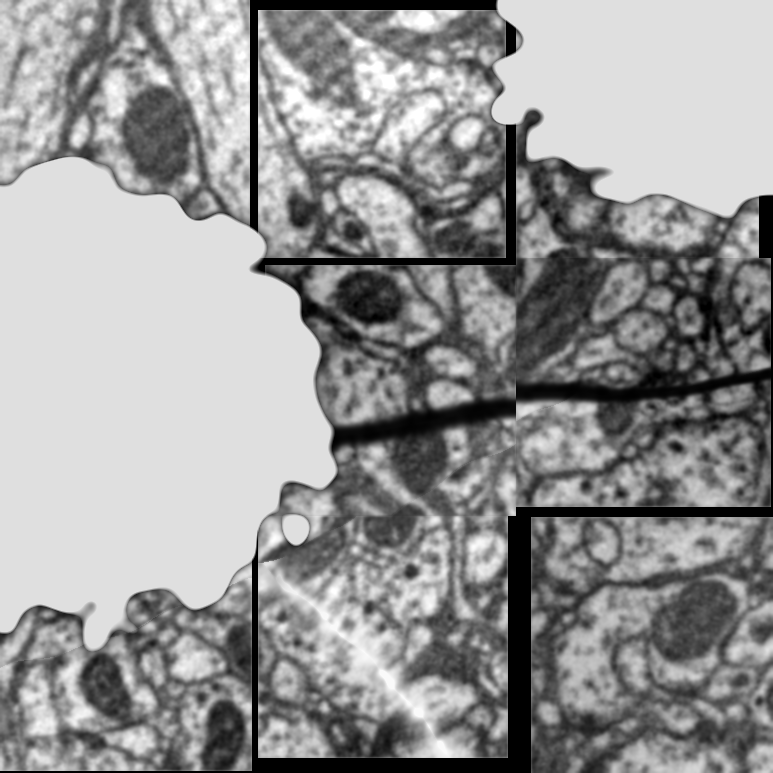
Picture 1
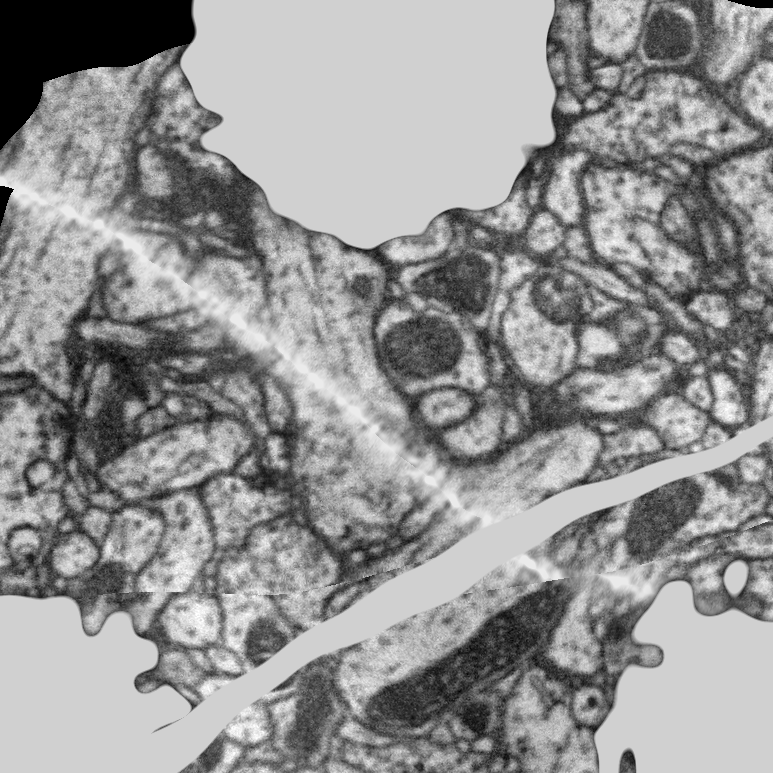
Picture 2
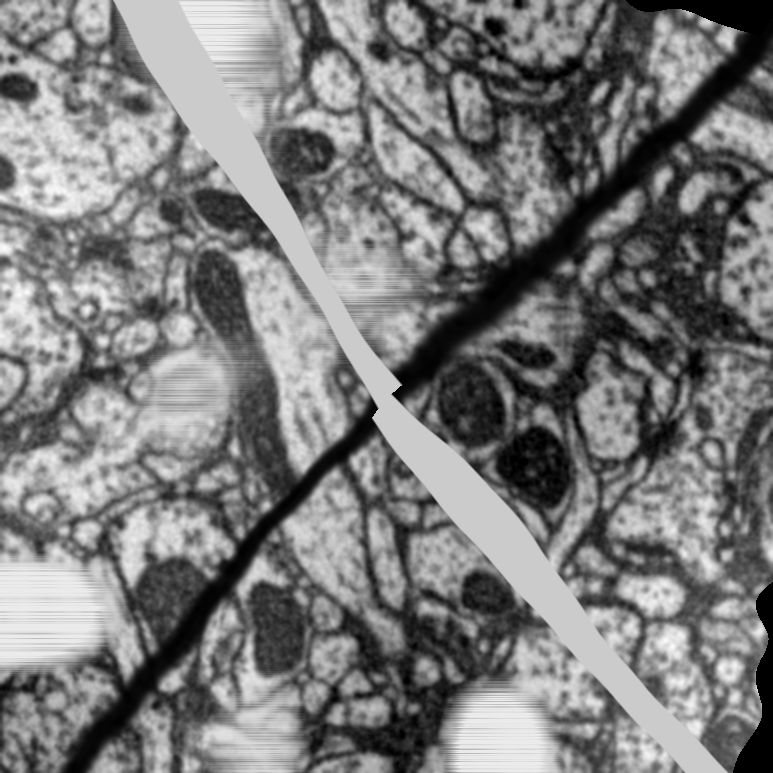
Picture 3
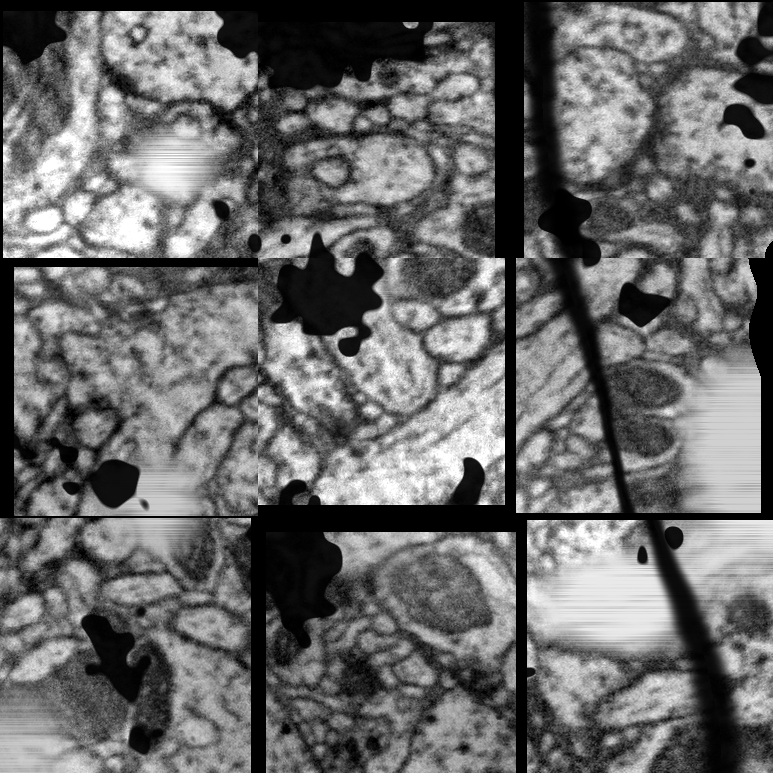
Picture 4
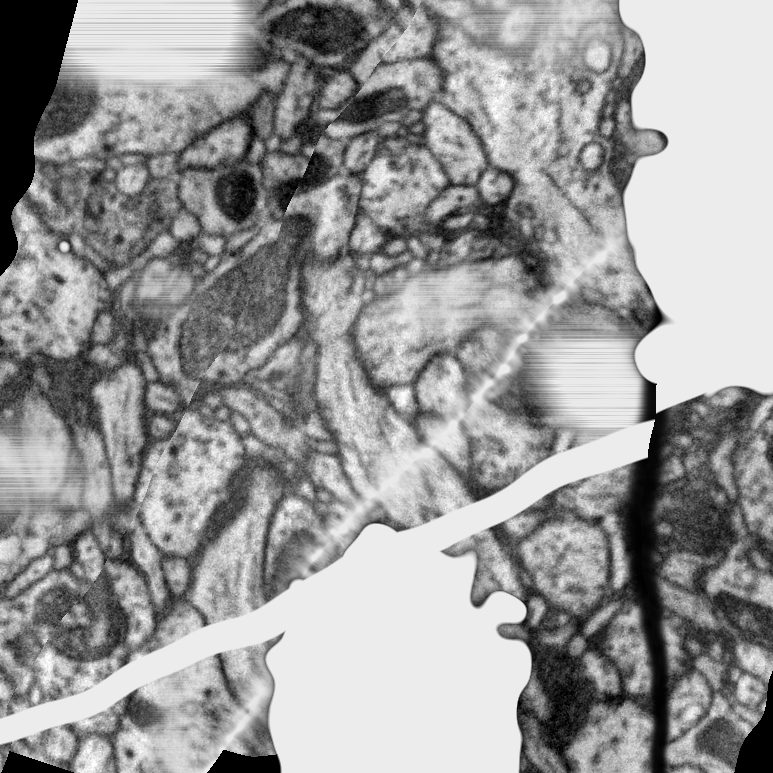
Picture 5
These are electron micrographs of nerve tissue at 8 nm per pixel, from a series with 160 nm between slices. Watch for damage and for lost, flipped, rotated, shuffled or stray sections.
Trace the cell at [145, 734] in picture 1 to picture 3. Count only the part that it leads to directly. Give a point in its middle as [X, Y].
[61, 47]

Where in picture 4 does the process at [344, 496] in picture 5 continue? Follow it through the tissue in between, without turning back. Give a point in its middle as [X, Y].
[537, 451]

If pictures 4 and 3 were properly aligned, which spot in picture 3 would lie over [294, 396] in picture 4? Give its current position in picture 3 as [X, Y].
[430, 314]

